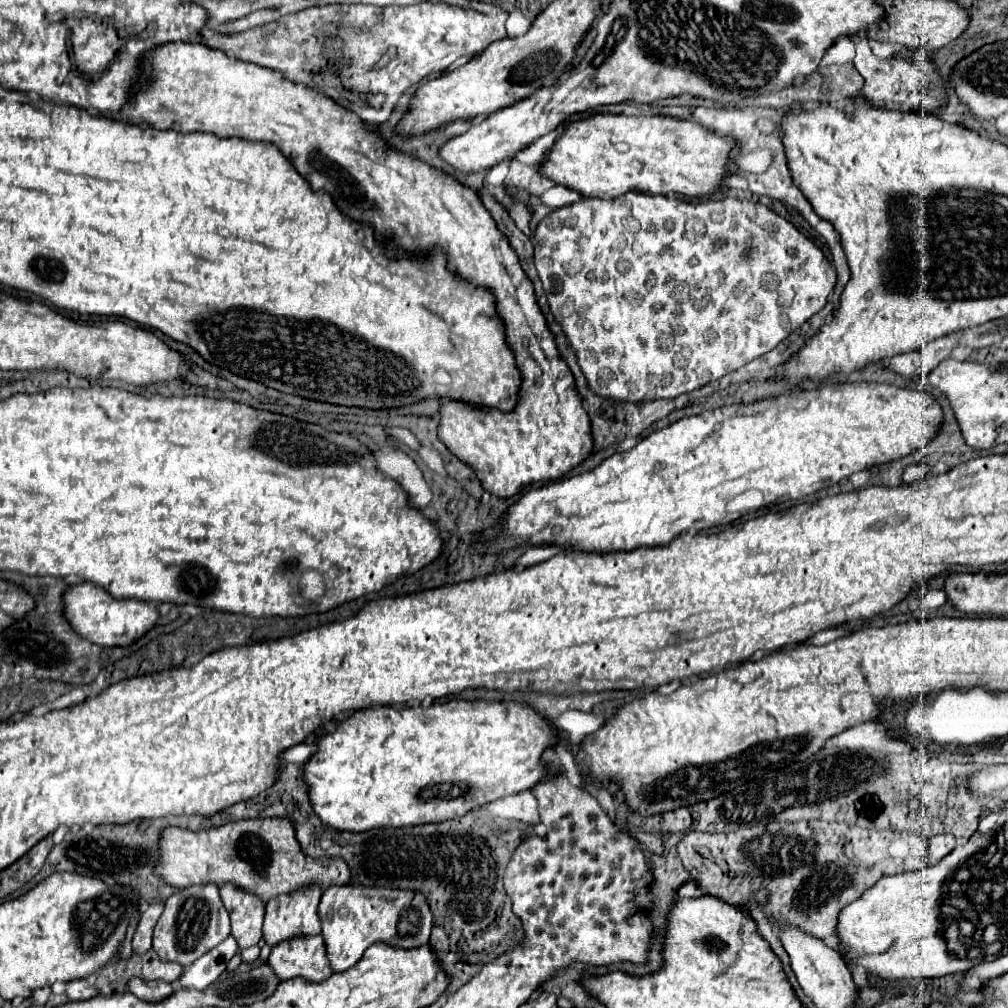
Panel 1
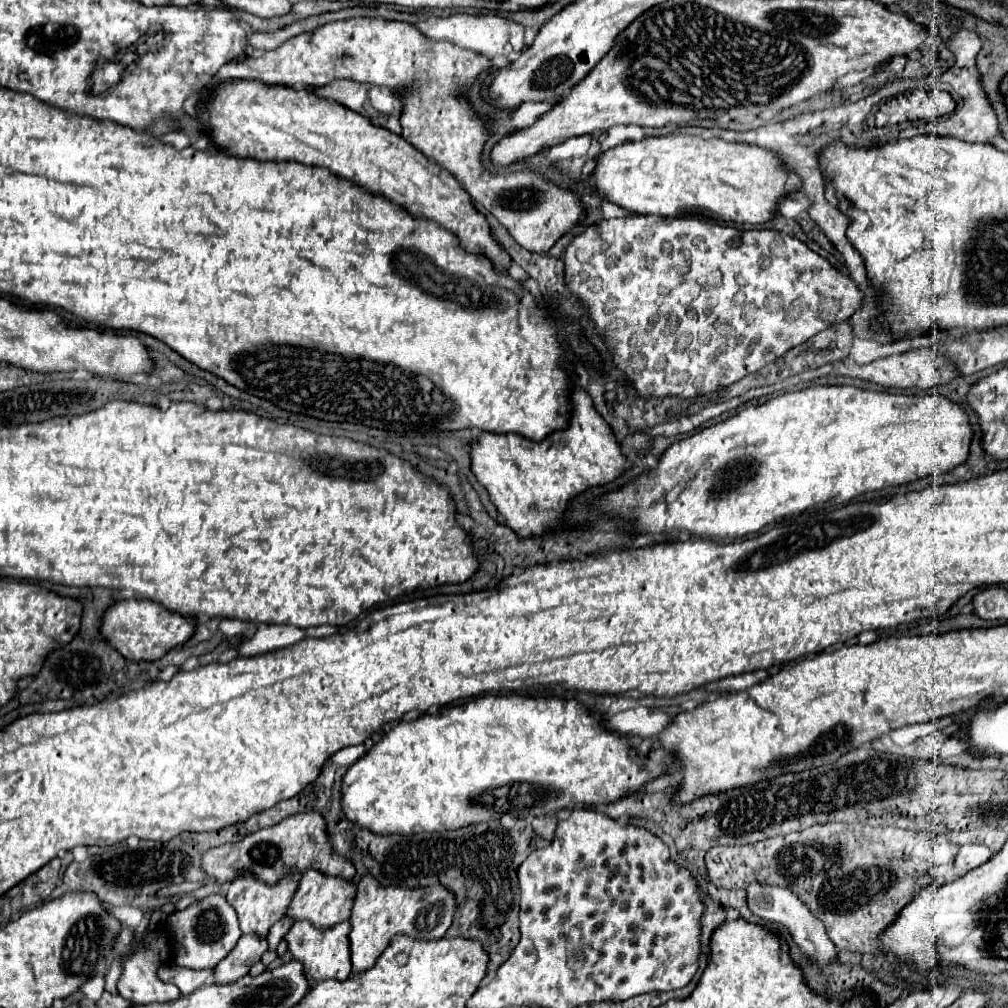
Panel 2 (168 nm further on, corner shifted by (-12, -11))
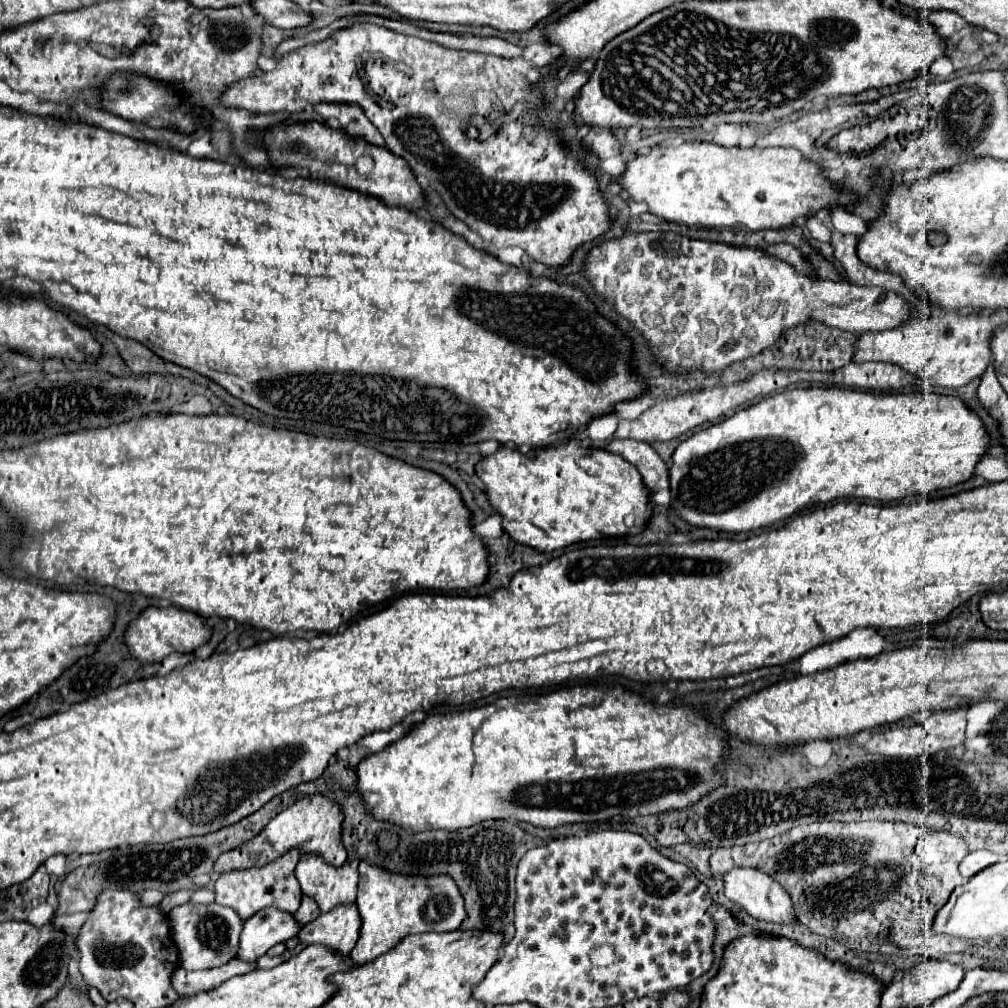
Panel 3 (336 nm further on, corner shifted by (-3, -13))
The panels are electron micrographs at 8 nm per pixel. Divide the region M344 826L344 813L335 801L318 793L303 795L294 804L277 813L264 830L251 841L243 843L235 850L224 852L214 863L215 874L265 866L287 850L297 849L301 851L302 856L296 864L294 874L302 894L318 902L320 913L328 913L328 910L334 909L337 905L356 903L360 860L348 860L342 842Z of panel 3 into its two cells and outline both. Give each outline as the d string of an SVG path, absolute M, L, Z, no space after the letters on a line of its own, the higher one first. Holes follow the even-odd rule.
M318 793L303 795L294 804L277 813L264 830L251 841L243 843L235 850L224 852L214 863L215 874L265 866L292 849L297 849L301 853L320 854L331 866L341 866L348 861L347 851L342 842L344 826L344 813L335 801Z
M302 853L300 862L296 864L294 874L300 884L303 895L314 898L318 902L320 913L328 913L337 905L356 903L360 860L348 860L343 865L335 867L328 864L320 854Z

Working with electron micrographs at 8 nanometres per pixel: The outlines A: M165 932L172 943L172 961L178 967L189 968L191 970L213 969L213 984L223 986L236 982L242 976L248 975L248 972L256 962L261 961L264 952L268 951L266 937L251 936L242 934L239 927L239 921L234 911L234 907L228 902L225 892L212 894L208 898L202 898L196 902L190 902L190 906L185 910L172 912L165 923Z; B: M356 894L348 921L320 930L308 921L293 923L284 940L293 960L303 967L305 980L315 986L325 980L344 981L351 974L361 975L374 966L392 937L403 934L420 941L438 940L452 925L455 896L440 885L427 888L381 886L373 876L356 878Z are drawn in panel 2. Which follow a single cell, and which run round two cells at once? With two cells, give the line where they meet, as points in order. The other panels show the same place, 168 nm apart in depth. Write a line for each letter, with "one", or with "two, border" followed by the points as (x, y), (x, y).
A: two, border (243, 934), (237, 940), (234, 947), (213, 969)
B: two, border (346, 921), (350, 926), (347, 937), (351, 973)

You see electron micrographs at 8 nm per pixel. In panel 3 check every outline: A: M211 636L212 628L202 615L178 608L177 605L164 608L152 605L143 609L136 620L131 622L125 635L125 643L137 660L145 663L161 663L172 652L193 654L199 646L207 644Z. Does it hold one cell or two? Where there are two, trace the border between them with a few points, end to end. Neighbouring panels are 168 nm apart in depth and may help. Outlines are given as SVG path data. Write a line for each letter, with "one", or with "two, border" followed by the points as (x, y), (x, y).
A: one

